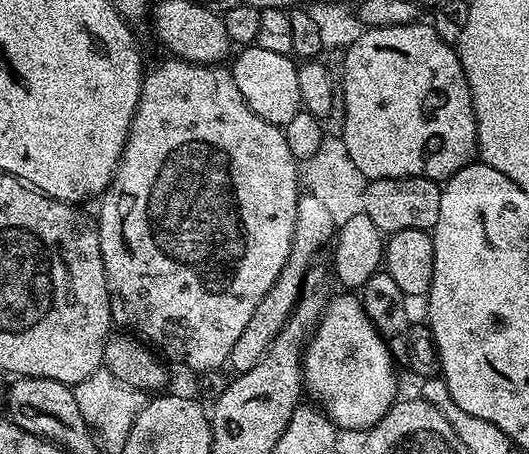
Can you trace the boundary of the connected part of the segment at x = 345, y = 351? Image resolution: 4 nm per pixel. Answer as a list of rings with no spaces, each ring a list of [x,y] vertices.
[[[342,292],[342,295],[331,297],[314,333],[310,335],[302,356],[302,381],[313,401],[334,421],[339,431],[369,431],[383,416],[390,411],[395,401],[394,393],[398,390],[398,378],[394,375],[394,358],[387,339],[378,335],[378,330],[367,316],[361,301],[353,293]]]

